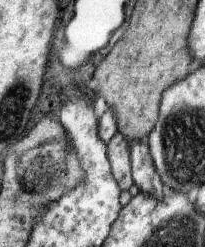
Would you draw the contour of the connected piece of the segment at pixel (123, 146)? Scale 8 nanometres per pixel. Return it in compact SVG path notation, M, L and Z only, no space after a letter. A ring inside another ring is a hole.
M119 130L108 143L108 158L112 165L113 175L117 178L122 191L127 191L134 184L130 153L130 145Z

